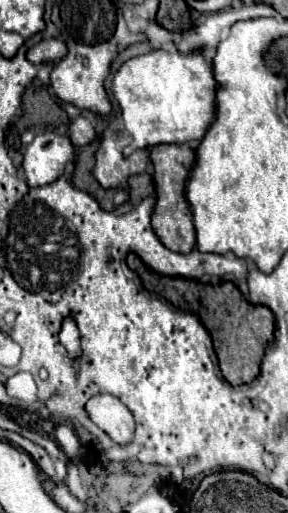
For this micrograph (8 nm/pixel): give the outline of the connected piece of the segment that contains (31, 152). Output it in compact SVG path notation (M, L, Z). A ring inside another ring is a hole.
M44 132L32 140L24 152L24 174L30 186L46 186L64 174L68 162L74 160L74 146L68 136Z

